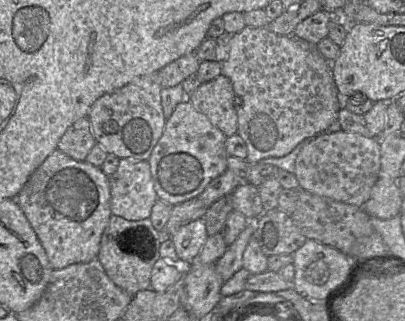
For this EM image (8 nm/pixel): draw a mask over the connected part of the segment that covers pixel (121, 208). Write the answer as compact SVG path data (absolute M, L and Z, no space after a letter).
M120 159L117 170L108 178L110 207L114 216L129 221L150 217L158 197L148 161Z

